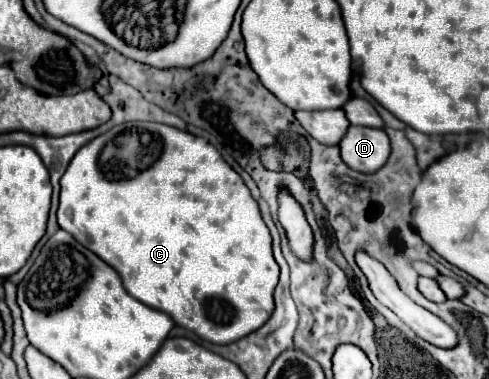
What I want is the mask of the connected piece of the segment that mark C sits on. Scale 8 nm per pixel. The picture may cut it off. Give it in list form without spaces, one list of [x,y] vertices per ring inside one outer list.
[[[126,122],[120,124],[106,134],[94,138],[86,146],[82,146],[72,162],[68,164],[64,176],[60,178],[60,206],[58,206],[58,224],[62,230],[70,232],[82,246],[92,250],[96,256],[100,256],[108,266],[112,266],[120,278],[124,288],[142,304],[148,304],[156,310],[168,312],[168,316],[198,334],[200,338],[214,342],[214,344],[230,344],[234,340],[240,340],[260,328],[274,312],[274,288],[278,284],[278,264],[272,256],[272,238],[270,230],[264,224],[258,204],[252,198],[250,190],[246,188],[244,180],[224,162],[220,152],[206,142],[204,138],[198,138],[194,134],[188,134],[184,130],[158,124],[158,122]]]

